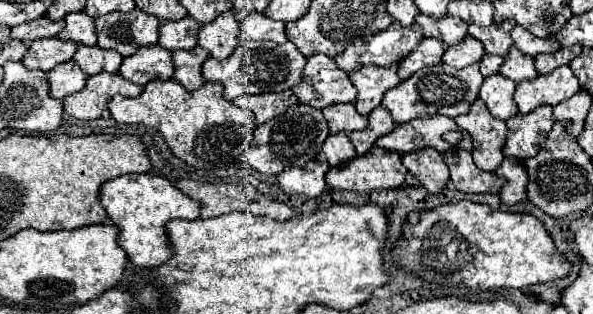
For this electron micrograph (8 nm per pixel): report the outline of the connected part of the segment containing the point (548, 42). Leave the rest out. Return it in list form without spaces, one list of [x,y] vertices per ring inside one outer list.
[[[516,25],[516,27],[512,29],[512,39],[514,39],[514,45],[516,45],[522,53],[526,53],[526,55],[530,55],[530,57],[536,57],[536,55],[540,55],[540,53],[552,53],[552,51],[558,51],[558,49],[560,49],[560,45],[558,45],[558,41],[556,41],[554,37],[540,39],[540,37],[532,35],[530,31],[526,31],[526,29],[520,27],[520,25]]]

